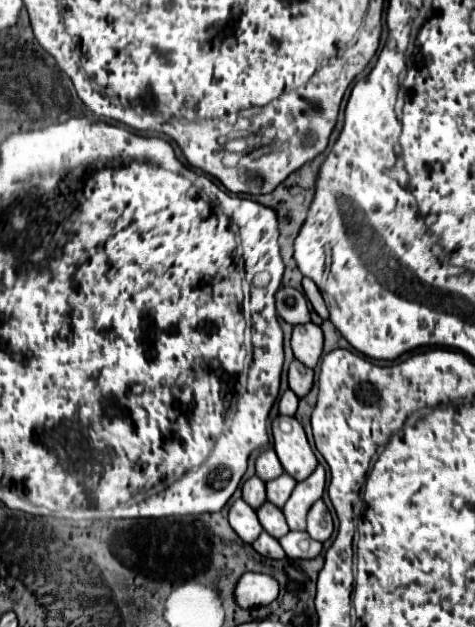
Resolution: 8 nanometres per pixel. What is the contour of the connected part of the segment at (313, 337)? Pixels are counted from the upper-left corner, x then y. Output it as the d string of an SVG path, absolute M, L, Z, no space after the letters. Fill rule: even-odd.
M313 322L295 326L291 346L299 362L303 362L307 368L315 368L323 354L323 330Z

